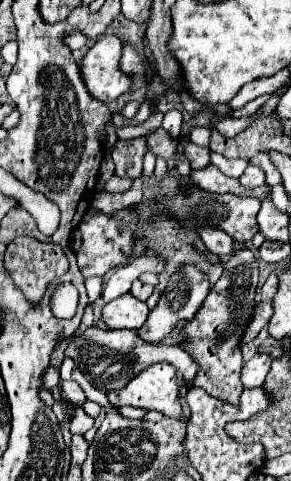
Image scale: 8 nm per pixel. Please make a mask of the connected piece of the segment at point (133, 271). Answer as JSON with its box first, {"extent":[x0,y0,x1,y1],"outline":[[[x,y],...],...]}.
{"extent":[103,256,163,302],"outline":[[[139,256],[139,258],[133,258],[127,266],[121,266],[119,270],[115,270],[113,274],[109,274],[105,286],[103,286],[103,300],[105,302],[111,302],[113,298],[125,294],[131,290],[131,284],[143,274],[143,272],[155,272],[159,274],[163,270],[163,262],[159,256]]]}

